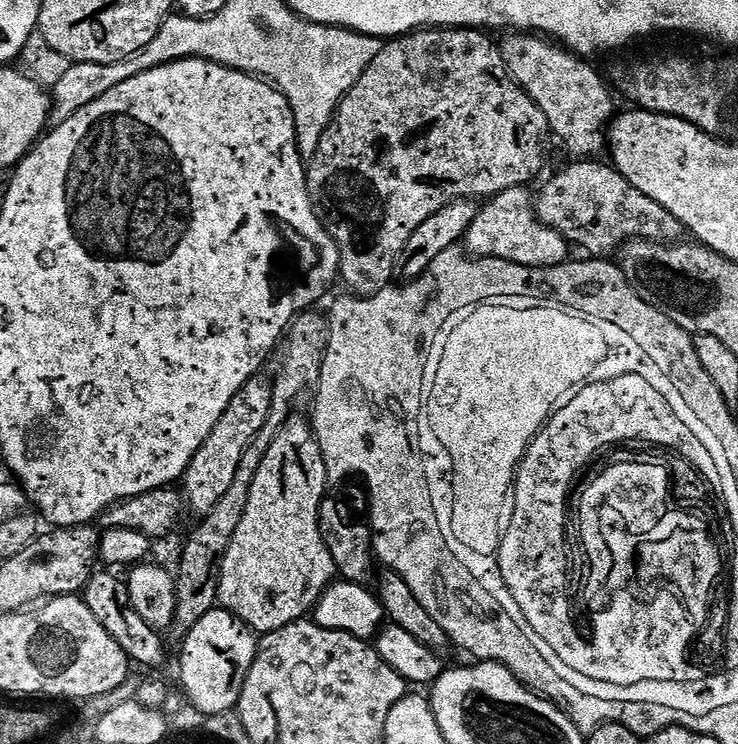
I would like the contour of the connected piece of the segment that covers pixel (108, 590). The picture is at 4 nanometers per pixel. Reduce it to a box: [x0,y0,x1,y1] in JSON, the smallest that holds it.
[82,570,164,668]

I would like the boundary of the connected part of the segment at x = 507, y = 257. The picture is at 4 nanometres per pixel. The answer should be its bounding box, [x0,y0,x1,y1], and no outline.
[462,187,570,268]

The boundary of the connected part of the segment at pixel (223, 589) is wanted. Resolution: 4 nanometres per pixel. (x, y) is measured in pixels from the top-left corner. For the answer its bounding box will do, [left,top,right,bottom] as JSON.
[216,414,337,634]

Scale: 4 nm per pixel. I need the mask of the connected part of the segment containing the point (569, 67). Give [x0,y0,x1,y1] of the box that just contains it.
[499,34,614,158]

